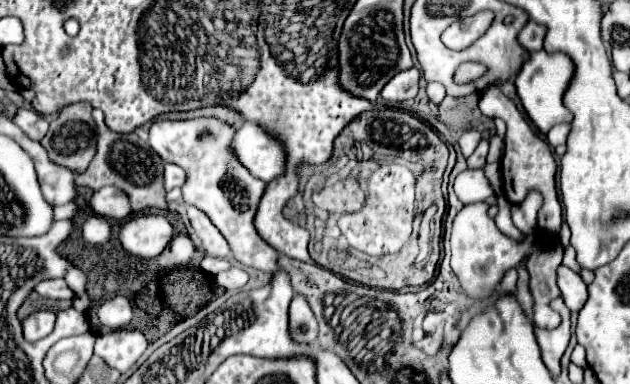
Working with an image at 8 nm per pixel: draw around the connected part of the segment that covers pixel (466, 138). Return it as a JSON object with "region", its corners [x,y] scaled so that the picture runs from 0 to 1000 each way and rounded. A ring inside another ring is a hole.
{"region":[[[741,339],[735,349],[735,359],[729,365],[729,385],[732,385],[732,396],[735,396],[738,411],[744,411],[751,401],[751,391],[760,375],[760,365],[763,365],[763,344],[757,344],[757,339]]]}

